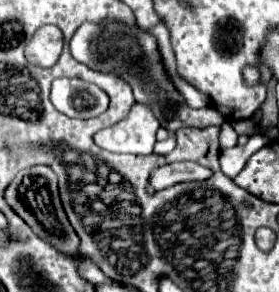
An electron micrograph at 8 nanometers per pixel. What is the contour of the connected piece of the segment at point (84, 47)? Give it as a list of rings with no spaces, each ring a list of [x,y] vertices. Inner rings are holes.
[[[106,19],[106,23],[84,23],[78,27],[78,31],[74,33],[74,37],[70,41],[70,53],[74,55],[74,59],[78,59],[80,63],[86,63],[88,67],[94,67],[96,71],[114,73],[114,75],[122,77],[124,83],[128,83],[132,87],[134,97],[146,99],[144,101],[146,105],[166,107],[164,117],[168,117],[168,119],[166,119],[164,127],[168,131],[176,131],[176,129],[188,127],[188,125],[206,127],[206,125],[226,123],[226,119],[222,119],[222,115],[218,115],[218,111],[214,111],[214,107],[192,109],[186,105],[186,101],[182,99],[182,95],[178,95],[172,79],[168,77],[168,73],[164,69],[156,37],[150,35],[148,31],[140,29],[138,25],[128,27],[114,19]]]

